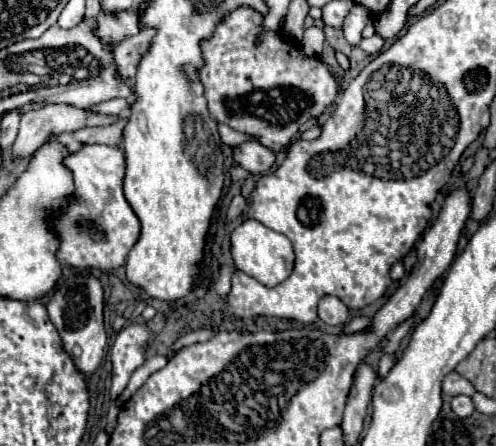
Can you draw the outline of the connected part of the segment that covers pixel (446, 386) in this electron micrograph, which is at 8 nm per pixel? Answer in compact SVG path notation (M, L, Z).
M451 371L447 377L445 377L445 381L443 381L443 393L445 395L473 395L475 393L475 389L473 389L473 385L465 379L465 377L461 377L457 371Z

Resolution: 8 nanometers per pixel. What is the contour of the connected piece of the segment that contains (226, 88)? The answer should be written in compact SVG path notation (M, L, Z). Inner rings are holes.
M239 7L233 13L227 13L221 23L217 23L215 33L201 41L203 51L203 67L197 71L199 81L205 87L207 107L213 119L227 123L231 129L255 137L261 145L279 153L285 145L291 143L299 135L299 127L307 123L311 117L319 117L327 105L333 103L337 95L337 83L329 73L327 65L319 57L309 55L293 55L295 45L277 31L269 31L261 25L263 15L249 7ZM233 15L245 15L239 23L235 23Z

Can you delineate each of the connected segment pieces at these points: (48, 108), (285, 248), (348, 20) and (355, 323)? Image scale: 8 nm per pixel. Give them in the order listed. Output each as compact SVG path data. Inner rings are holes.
M43 105L39 109L31 109L31 111L23 113L23 117L21 117L19 137L11 145L13 159L29 157L31 153L35 153L35 149L39 145L43 145L51 133L65 133L65 131L75 131L75 129L83 129L83 127L101 127L101 125L111 125L115 121L119 121L119 115L103 115L103 113L97 113L91 109L77 109L73 105Z
M247 219L233 231L231 253L233 253L235 265L239 271L247 273L249 277L257 279L259 283L263 283L267 287L275 287L275 285L283 283L291 275L293 263L295 263L291 241L285 235L281 235L273 229L267 229L265 225L261 225L255 219Z
M353 5L351 7L351 13L345 17L345 23L343 23L343 33L345 33L345 39L351 43L351 45L359 45L361 43L361 31L365 29L365 25L369 23L369 11L363 7L363 5Z
M357 315L354 316L344 328L344 333L351 334L365 329L369 325L369 317Z

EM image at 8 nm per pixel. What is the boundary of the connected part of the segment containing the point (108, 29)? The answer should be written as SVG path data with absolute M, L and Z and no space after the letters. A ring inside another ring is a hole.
M139 3L137 7L129 9L129 13L117 13L117 17L109 17L109 13L105 13L105 9L99 11L97 15L97 29L93 29L93 33L97 33L97 39L101 43L109 41L109 45L119 45L125 37L137 35L141 31L141 9L145 9L145 3Z

